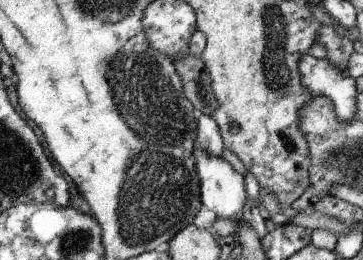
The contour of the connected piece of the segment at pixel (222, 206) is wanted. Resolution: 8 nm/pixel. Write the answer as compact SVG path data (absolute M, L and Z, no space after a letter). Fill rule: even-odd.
M197 149L196 168L201 177L201 201L213 210L217 218L239 218L248 193L244 177L224 158L218 158L205 150Z

